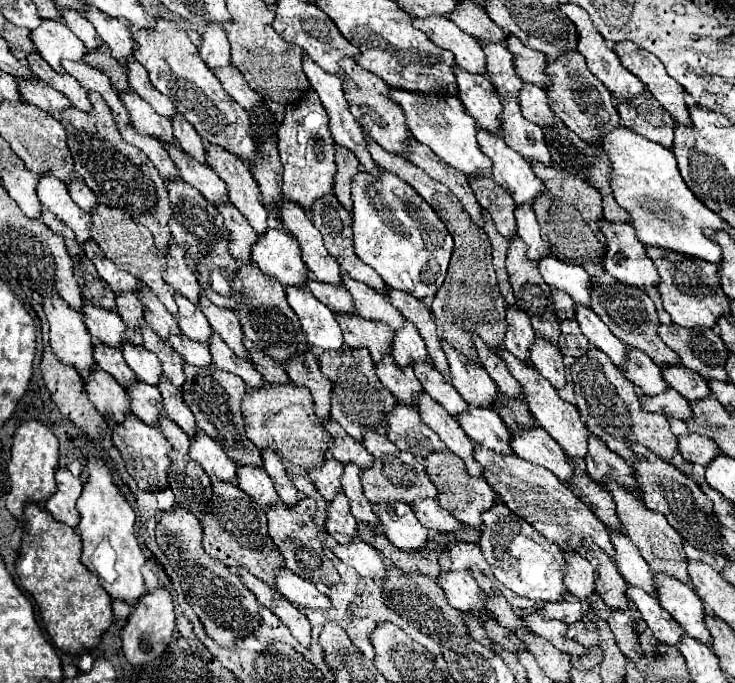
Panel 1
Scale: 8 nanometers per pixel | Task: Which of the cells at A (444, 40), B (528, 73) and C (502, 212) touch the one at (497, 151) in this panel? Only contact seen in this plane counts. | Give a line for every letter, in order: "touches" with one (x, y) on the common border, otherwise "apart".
A: apart
B: apart
C: touches (504, 188)

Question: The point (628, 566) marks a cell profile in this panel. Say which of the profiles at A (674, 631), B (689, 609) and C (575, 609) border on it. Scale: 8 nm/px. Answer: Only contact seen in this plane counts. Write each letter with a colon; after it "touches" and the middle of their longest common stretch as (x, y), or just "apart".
A: touches (642, 589)
B: touches (655, 584)
C: apart

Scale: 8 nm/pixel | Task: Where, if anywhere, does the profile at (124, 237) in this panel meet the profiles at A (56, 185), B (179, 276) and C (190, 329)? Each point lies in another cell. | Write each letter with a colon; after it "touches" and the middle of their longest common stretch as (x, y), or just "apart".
A: touches (89, 227)
B: touches (163, 271)
C: touches (175, 303)

